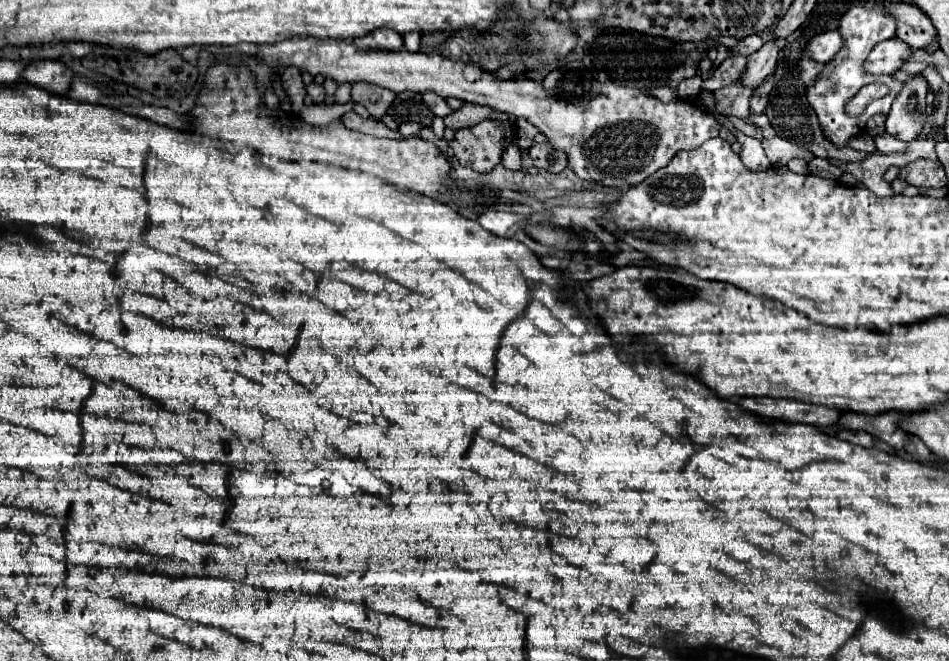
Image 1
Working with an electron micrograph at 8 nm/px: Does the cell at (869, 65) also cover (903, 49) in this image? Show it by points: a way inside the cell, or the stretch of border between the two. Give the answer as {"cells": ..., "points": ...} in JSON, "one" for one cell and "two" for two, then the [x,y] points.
{"cells":"one","points":[[882,67]]}

